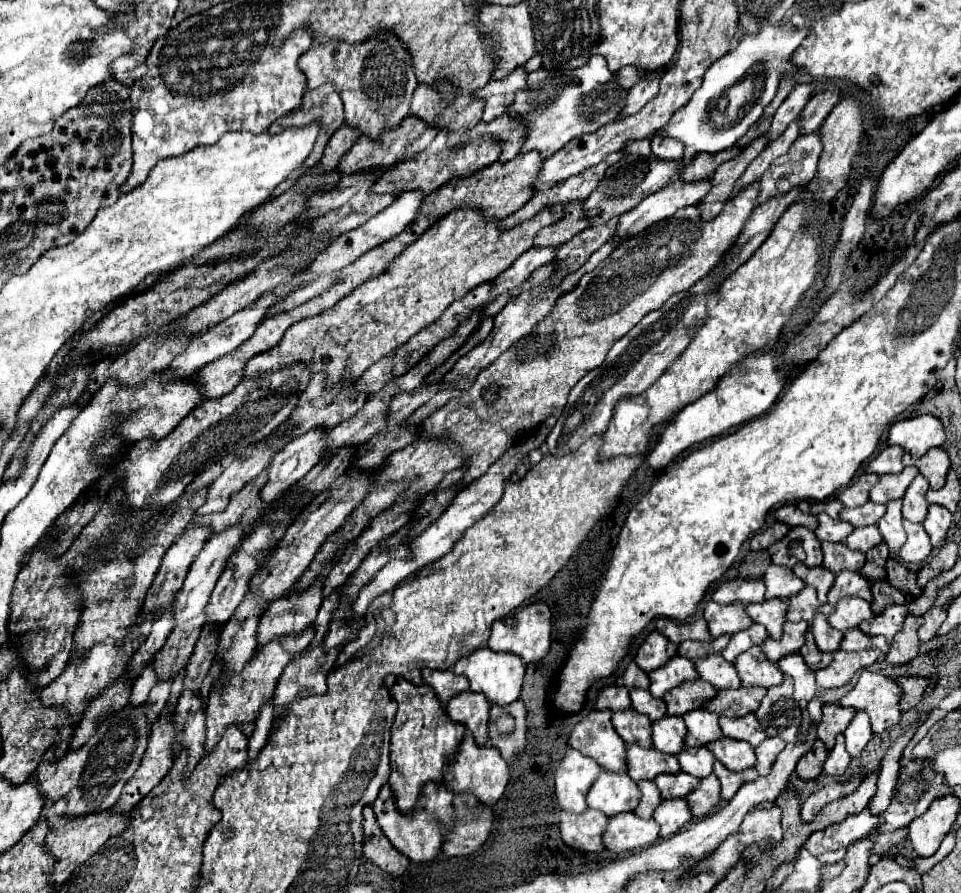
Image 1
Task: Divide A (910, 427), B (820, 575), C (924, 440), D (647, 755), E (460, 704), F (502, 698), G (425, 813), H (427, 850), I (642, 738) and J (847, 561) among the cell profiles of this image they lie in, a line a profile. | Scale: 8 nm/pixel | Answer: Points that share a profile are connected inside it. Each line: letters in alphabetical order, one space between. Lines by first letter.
A C
B
D
E
F
G H
I
J

